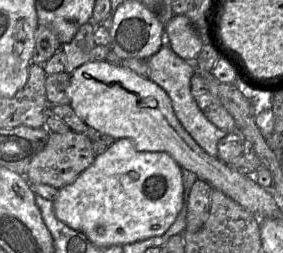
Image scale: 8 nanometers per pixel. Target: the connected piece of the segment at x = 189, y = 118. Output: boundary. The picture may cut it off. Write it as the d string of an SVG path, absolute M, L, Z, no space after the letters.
M167 43L163 44L157 53L148 58L147 63L149 67L148 79L156 83L168 94L172 102L174 113L184 129L208 155L217 157L218 142L224 138L227 133L207 119L191 94L190 80L197 72L195 61L182 59Z

